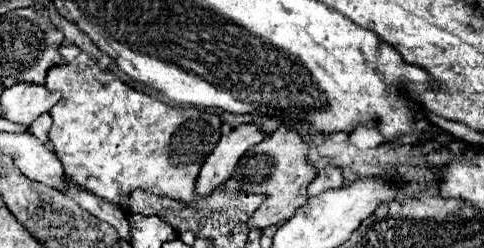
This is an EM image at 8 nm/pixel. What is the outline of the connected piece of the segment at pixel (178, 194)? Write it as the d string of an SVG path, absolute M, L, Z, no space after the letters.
M78 54L68 64L52 66L46 72L46 88L50 92L60 92L62 98L52 106L52 128L48 130L54 154L64 166L64 182L76 184L90 194L104 198L106 202L120 204L120 194L132 194L136 188L148 190L150 194L190 202L194 180L208 158L208 154L218 144L220 118L216 112L198 108L176 108L150 98L142 92L132 90L128 84L120 82L114 74L102 72L94 60L86 54Z

